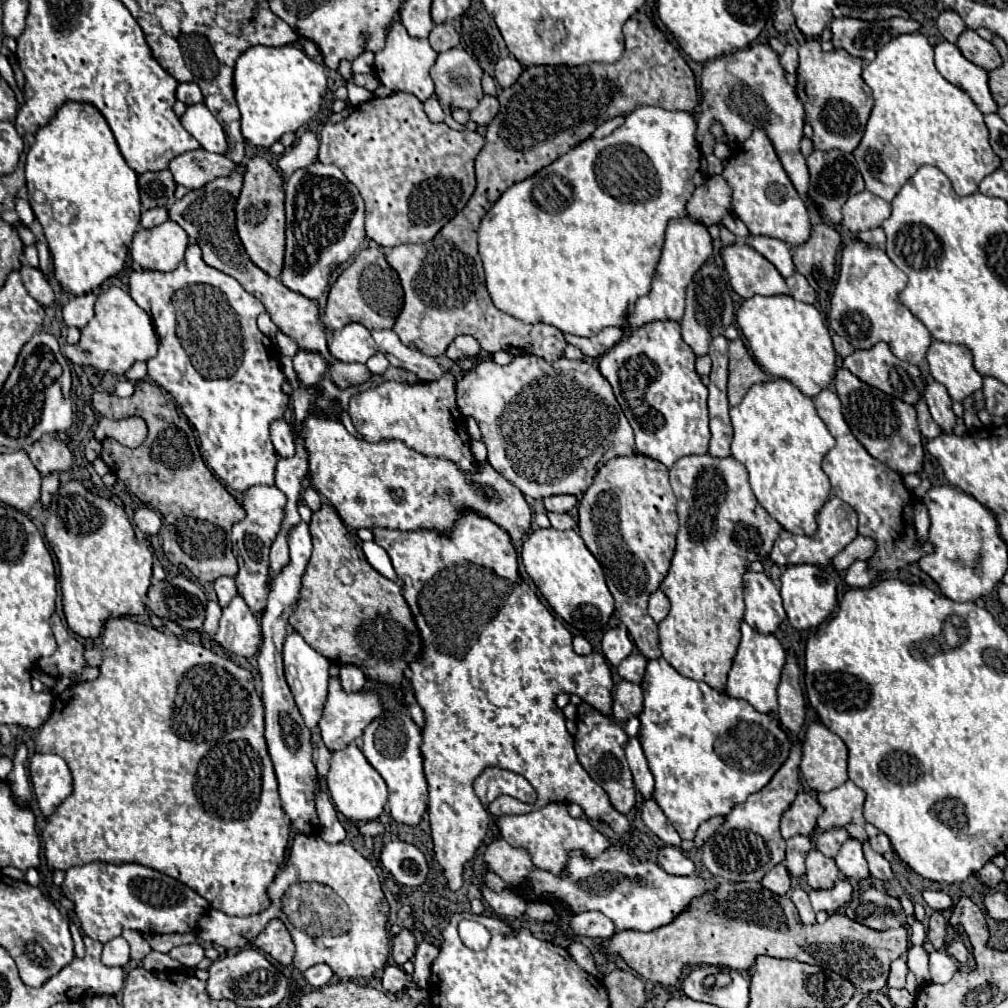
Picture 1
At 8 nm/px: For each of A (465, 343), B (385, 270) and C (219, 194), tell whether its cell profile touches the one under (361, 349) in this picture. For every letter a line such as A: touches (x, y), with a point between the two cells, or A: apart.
A: apart
B: touches (353, 322)
C: touches (330, 351)

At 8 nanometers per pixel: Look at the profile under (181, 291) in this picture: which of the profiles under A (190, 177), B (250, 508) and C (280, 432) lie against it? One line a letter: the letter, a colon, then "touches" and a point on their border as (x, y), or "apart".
A: apart
B: touches (257, 484)
C: touches (270, 437)

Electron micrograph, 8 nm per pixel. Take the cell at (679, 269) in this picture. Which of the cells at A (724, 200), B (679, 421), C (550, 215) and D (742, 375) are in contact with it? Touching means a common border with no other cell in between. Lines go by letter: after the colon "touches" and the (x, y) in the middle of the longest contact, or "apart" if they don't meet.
A: touches (697, 220)
B: touches (656, 319)
C: touches (655, 268)
D: apart

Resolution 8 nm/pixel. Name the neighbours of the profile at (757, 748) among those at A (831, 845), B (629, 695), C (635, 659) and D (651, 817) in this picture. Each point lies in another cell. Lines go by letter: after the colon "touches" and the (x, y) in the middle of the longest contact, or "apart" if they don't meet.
A: apart
B: touches (642, 698)
C: touches (644, 671)
D: touches (666, 817)

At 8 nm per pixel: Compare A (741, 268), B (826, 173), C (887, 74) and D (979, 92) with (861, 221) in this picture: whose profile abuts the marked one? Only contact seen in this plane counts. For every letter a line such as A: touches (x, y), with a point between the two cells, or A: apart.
A: apart
B: touches (846, 201)
C: touches (877, 195)
D: apart

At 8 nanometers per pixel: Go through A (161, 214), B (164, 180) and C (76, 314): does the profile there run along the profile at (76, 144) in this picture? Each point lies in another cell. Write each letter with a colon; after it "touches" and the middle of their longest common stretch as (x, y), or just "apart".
A: touches (140, 217)
B: touches (139, 192)
C: touches (83, 294)

